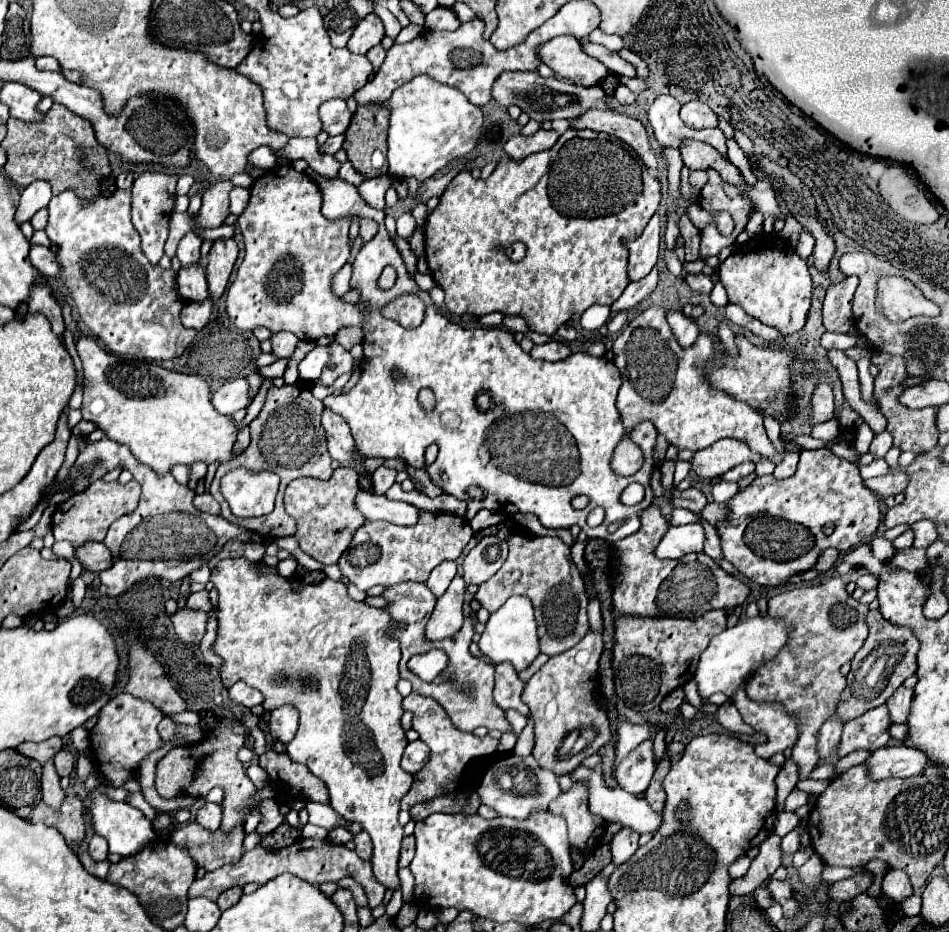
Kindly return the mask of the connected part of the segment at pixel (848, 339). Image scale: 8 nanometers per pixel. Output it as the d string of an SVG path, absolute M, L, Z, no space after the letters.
M826 331L821 337L822 348L830 350L830 348L838 348L838 350L848 350L852 346L856 346L858 338L848 334L839 334Z

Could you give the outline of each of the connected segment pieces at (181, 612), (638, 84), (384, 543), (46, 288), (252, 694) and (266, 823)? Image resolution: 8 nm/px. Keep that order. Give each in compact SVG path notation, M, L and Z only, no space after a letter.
M184 606L184 608L178 608L170 618L180 640L190 644L200 644L206 632L206 612Z
M618 76L618 82L624 84L626 88L630 88L634 94L638 94L640 90L646 88L646 82L642 78L626 78L626 76Z
M420 510L420 520L410 526L394 526L390 522L364 522L352 538L348 550L340 556L338 566L344 578L356 584L360 590L370 590L372 586L394 586L400 582L426 582L430 572L444 560L456 560L468 540L472 538L470 522L462 516L446 512L424 512Z
M40 278L40 282L34 286L32 290L32 298L28 302L28 312L30 314L42 314L48 318L54 334L64 340L64 330L66 324L62 320L62 308L58 306L58 302L52 298L50 294L50 284L46 278Z
M236 682L230 690L228 690L230 698L234 700L234 704L244 706L244 708L252 708L256 704L262 704L262 694L250 686L246 686L244 682Z
M266 800L266 802L260 802L256 806L260 812L262 812L262 822L258 824L258 834L270 834L272 830L276 830L282 822L284 822L284 814L280 812L280 806L276 800Z

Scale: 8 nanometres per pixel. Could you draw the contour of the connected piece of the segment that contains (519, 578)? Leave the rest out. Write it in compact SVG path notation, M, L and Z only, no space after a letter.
M512 536L508 540L510 554L504 566L484 584L478 586L476 600L488 610L496 612L514 594L528 596L534 606L534 616L538 622L540 652L546 656L562 654L572 648L588 632L588 596L584 580L570 558L570 548L560 538L546 536Z

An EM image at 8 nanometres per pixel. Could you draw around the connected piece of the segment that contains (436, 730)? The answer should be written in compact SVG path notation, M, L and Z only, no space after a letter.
M410 692L402 706L406 710L410 710L414 714L414 720L412 720L412 728L420 734L420 740L430 748L430 758L428 762L414 774L414 782L412 782L412 788L408 790L408 794L402 798L402 808L408 810L412 808L414 804L418 802L424 802L424 800L430 800L438 794L444 794L444 792L450 792L450 790L456 790L456 784L464 772L464 766L466 762L474 760L474 758L482 758L482 756L490 756L494 754L496 746L498 746L498 740L490 738L490 736L484 736L484 738L478 738L474 734L468 734L468 732L462 732L458 730L450 718L446 718L442 706L438 706L438 702L434 698L428 698L428 696L420 696L416 692Z

